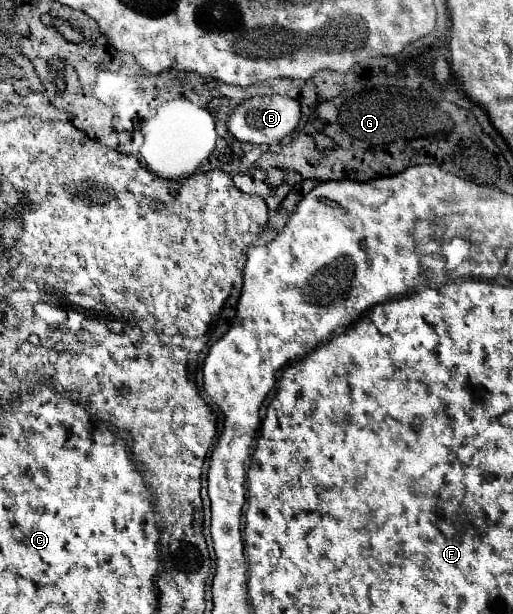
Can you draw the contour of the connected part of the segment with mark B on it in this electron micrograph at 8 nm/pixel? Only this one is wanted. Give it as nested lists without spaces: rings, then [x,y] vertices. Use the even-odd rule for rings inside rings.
[[[273,95],[273,97],[251,97],[243,101],[233,115],[227,121],[229,131],[233,133],[235,139],[253,143],[253,145],[269,145],[281,141],[285,135],[289,135],[299,123],[299,101],[283,95]]]

